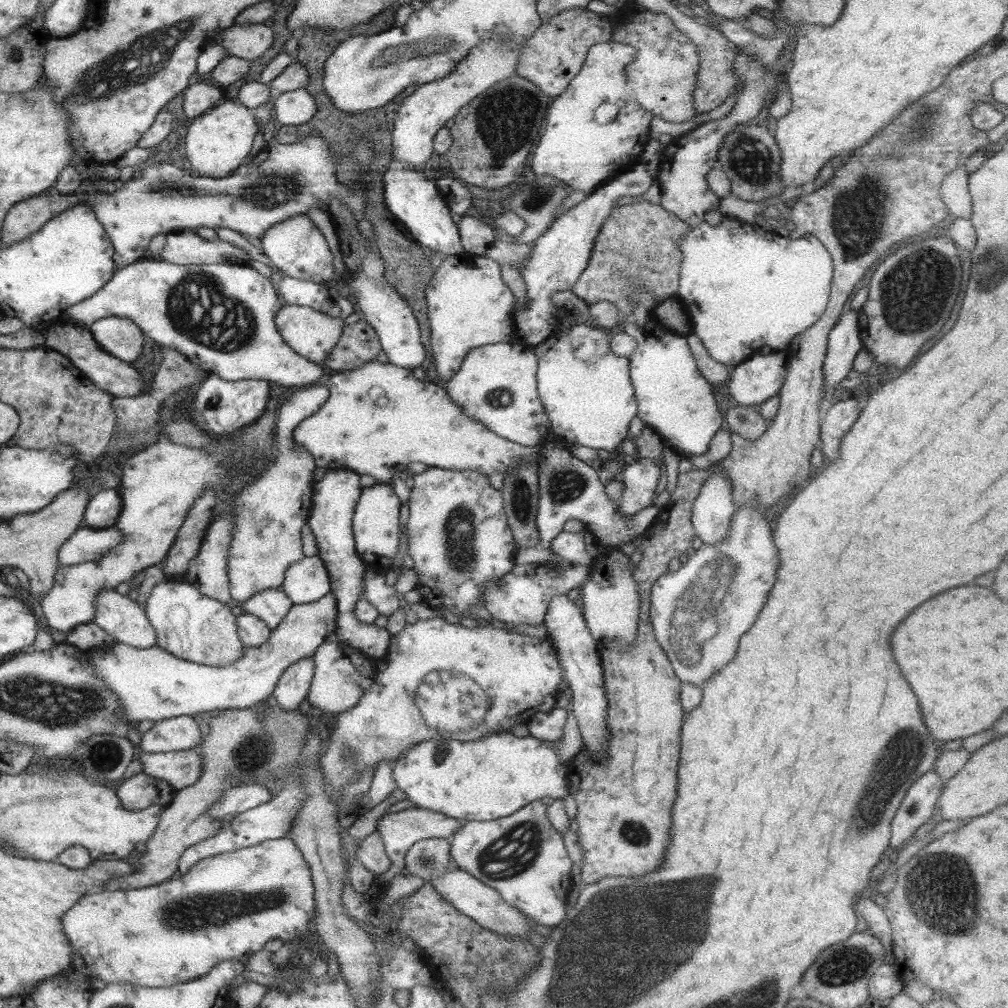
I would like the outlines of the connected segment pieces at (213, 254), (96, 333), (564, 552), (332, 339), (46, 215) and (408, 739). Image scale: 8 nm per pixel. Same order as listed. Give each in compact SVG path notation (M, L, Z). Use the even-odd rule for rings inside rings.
M191 230L168 233L165 248L158 260L176 266L215 266L216 264L249 265L252 261L246 251L224 242L204 240Z
M100 318L88 329L102 350L124 362L134 362L142 352L144 334L128 318Z
M585 528L578 533L571 533L564 530L560 532L551 542L551 552L561 556L567 564L592 567L603 553L603 550L595 536Z
M286 305L276 314L274 319L276 328L282 336L283 341L300 356L307 358L310 362L324 365L324 359L332 352L336 343L341 337L344 325L346 324L338 318L330 318L308 308L308 306Z
M52 186L38 196L17 202L5 216L1 242L10 246L24 241L52 217L78 204L80 199L74 194L62 194Z
M440 615L428 620L418 619L414 624L407 623L398 634L391 635L383 662L386 667L379 670L359 704L336 715L336 730L332 732L330 744L320 760L326 794L337 806L341 804L342 789L358 781L361 769L377 767L380 761L392 764L416 743L430 740L436 735L448 736L452 732L463 731L464 740L474 741L509 732L514 724L527 722L533 714L548 712L556 704L556 695L563 680L563 668L549 636L539 639L518 634L496 622L468 628L460 623L448 623ZM346 749L356 755L356 760L342 758Z

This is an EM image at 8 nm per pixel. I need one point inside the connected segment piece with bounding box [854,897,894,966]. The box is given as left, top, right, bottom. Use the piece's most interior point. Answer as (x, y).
(878, 924)

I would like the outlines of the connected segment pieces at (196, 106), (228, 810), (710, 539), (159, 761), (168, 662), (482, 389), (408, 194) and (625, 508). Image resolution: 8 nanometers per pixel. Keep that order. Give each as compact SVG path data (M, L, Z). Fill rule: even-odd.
M205 83L188 85L182 92L184 114L189 119L198 118L220 100L222 89Z
M250 783L248 786L224 791L220 801L211 806L207 813L214 818L222 819L223 816L242 814L270 800L271 796L266 788L262 788L256 783Z
M719 462L710 465L711 474L693 502L691 522L703 544L718 544L727 539L737 507L732 500L732 483Z
M129 728L127 738L138 754L136 760L144 762L143 772L166 782L175 790L184 790L200 780L204 763L196 750L173 751L172 753L144 753L140 748L141 732Z
M330 592L320 600L306 604L293 604L282 622L271 630L269 639L260 646L245 647L244 654L236 662L228 666L206 666L196 664L188 659L176 658L158 645L150 648L136 648L116 642L104 648L91 648L80 652L80 659L84 658L93 666L93 673L113 692L119 696L121 702L122 722L139 724L145 720L160 721L182 715L193 715L198 712L226 709L247 709L255 707L258 702L267 700L273 694L279 678L285 670L296 661L312 657L316 649L326 641L337 627L336 617L338 605L336 597Z
M518 341L477 346L468 351L460 370L457 370L456 375L446 382L446 392L469 417L474 417L498 436L524 446L540 445L547 435L551 434L551 422L537 392L537 362L538 357L534 354L533 349L519 344Z
M394 158L388 164L383 180L386 208L411 232L418 244L446 256L464 254L457 223L452 220L452 211L434 181L429 181L423 171L413 171L407 162Z
M640 458L623 471L624 488L617 507L624 518L632 518L643 508L650 507L660 478L660 467L652 459Z

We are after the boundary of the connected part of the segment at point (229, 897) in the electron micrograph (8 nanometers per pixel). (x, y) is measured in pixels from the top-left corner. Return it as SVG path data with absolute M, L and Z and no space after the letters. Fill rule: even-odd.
M282 837L261 842L256 846L249 846L248 848L241 848L230 853L206 858L204 861L196 863L196 866L192 867L186 874L177 875L175 878L170 878L160 884L129 890L99 890L98 892L89 893L64 914L61 925L62 930L64 930L63 933L66 934L71 946L71 966L76 972L82 972L89 979L101 978L106 984L126 983L148 988L167 987L205 975L220 961L232 959L233 961L246 963L250 956L264 948L265 944L274 938L288 942L293 940L297 934L308 934L308 922L310 922L313 912L315 912L314 891L309 866L301 856L296 843L292 839Z

